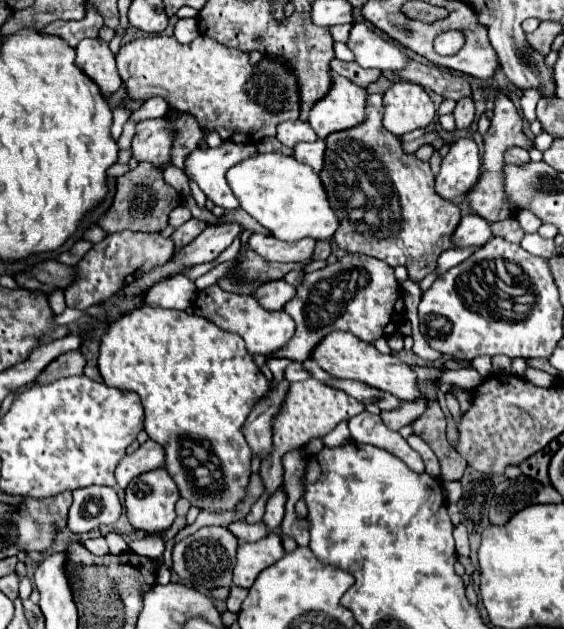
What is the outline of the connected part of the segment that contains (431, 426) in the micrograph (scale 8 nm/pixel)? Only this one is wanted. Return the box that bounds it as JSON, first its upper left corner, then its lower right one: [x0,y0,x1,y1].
[412,400,466,480]

